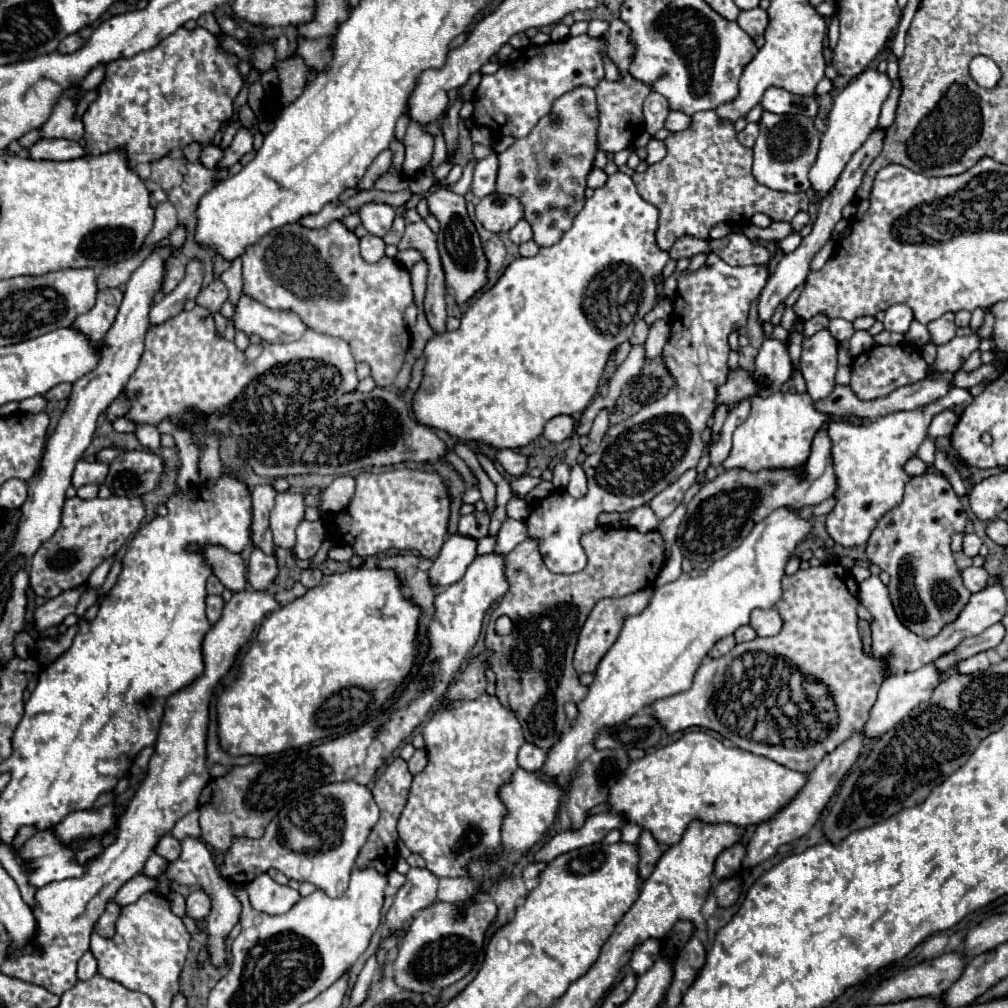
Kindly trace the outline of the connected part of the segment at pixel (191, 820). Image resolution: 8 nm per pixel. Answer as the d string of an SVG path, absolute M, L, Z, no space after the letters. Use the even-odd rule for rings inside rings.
M198 809L188 813L184 819L180 819L174 829L172 829L172 835L176 839L184 839L184 837L200 837L200 825L198 825Z

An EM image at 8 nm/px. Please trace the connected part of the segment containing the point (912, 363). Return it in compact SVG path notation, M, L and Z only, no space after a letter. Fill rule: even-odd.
M908 343L888 345L888 347L876 345L852 361L852 383L850 383L850 387L858 399L872 401L872 399L890 395L898 387L922 381L924 377L928 377L928 363L922 359L918 349L914 349Z

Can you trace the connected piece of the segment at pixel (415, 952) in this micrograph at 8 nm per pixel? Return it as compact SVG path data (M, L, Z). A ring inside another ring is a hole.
M486 897L476 899L464 907L464 919L456 919L454 911L458 911L454 903L434 903L412 919L392 965L392 977L400 987L416 993L438 993L460 981L478 963L486 931L498 913L496 903Z

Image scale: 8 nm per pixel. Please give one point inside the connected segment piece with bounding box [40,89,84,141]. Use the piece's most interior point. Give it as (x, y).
(62, 124)

